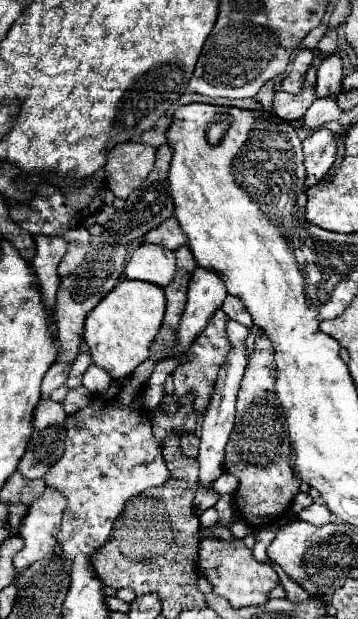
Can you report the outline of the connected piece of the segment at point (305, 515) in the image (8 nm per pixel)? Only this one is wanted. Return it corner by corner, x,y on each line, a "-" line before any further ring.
311,504
311,506
307,506
307,508
303,508
299,512
299,518
303,522
315,524
315,526
323,526
323,524
329,524
331,522
331,512
323,504

